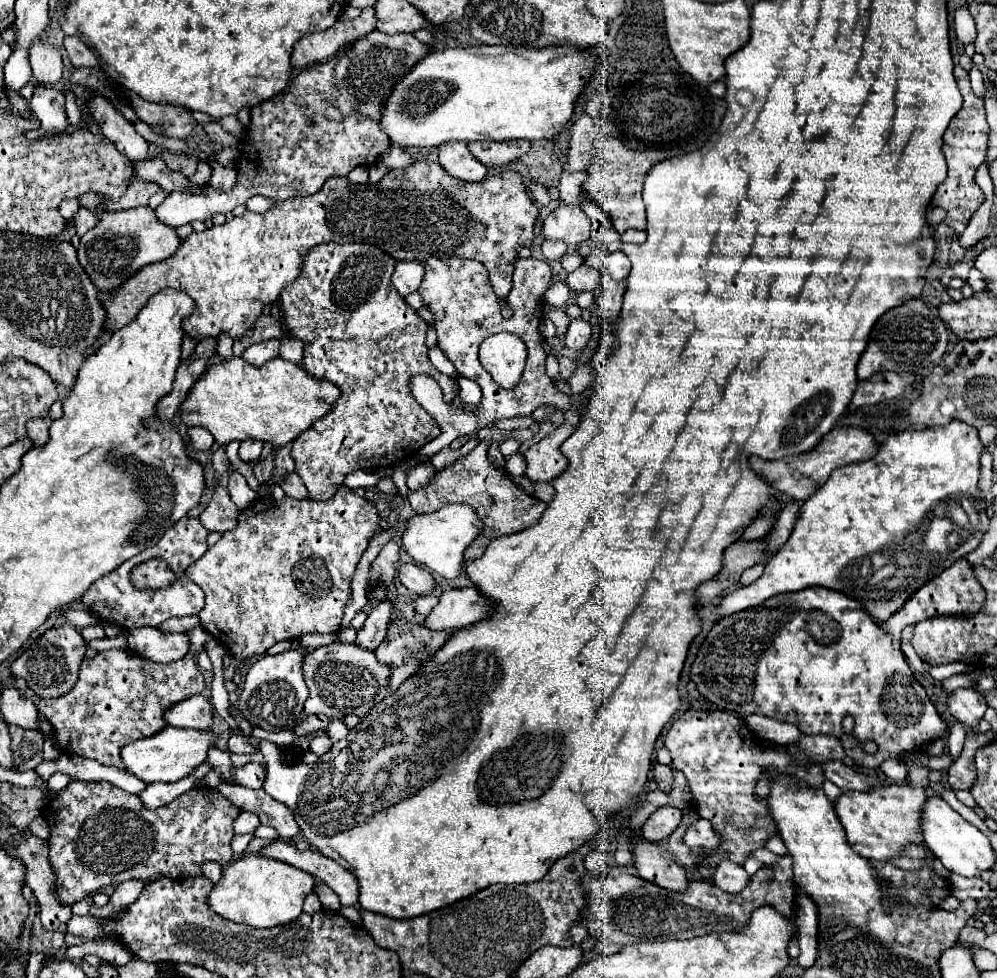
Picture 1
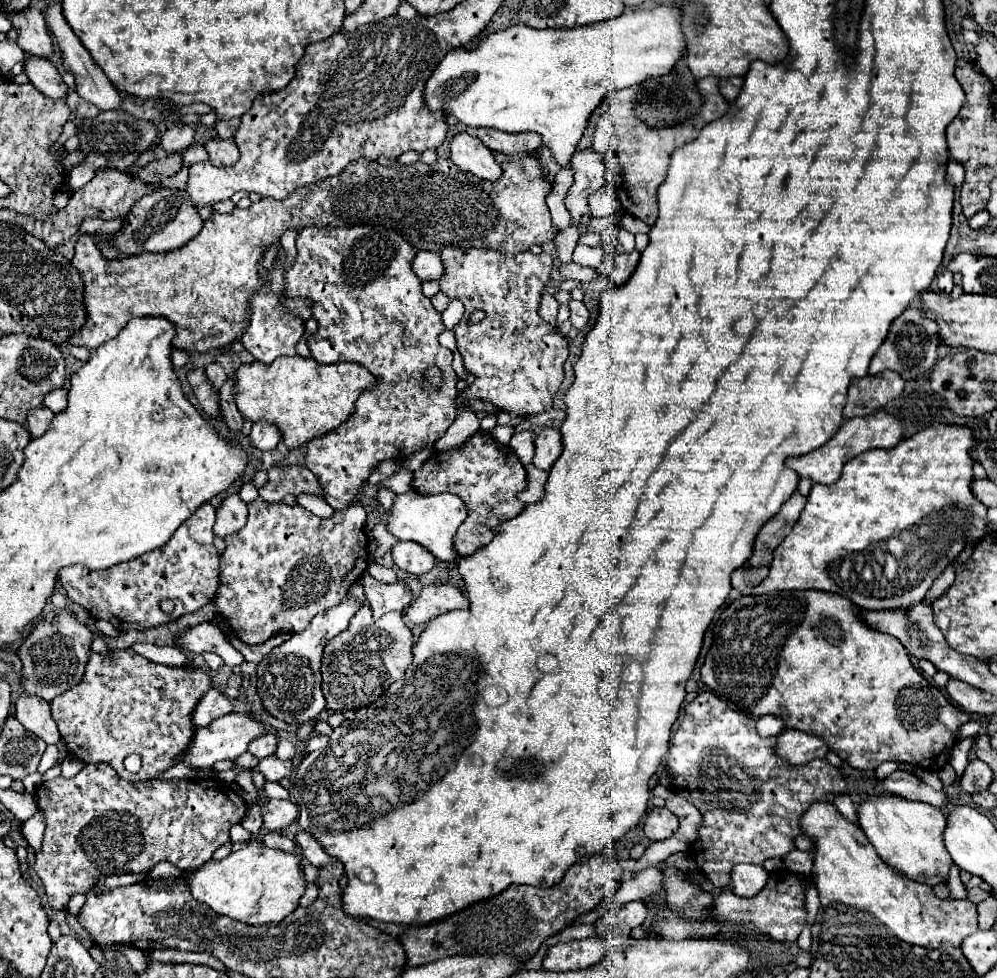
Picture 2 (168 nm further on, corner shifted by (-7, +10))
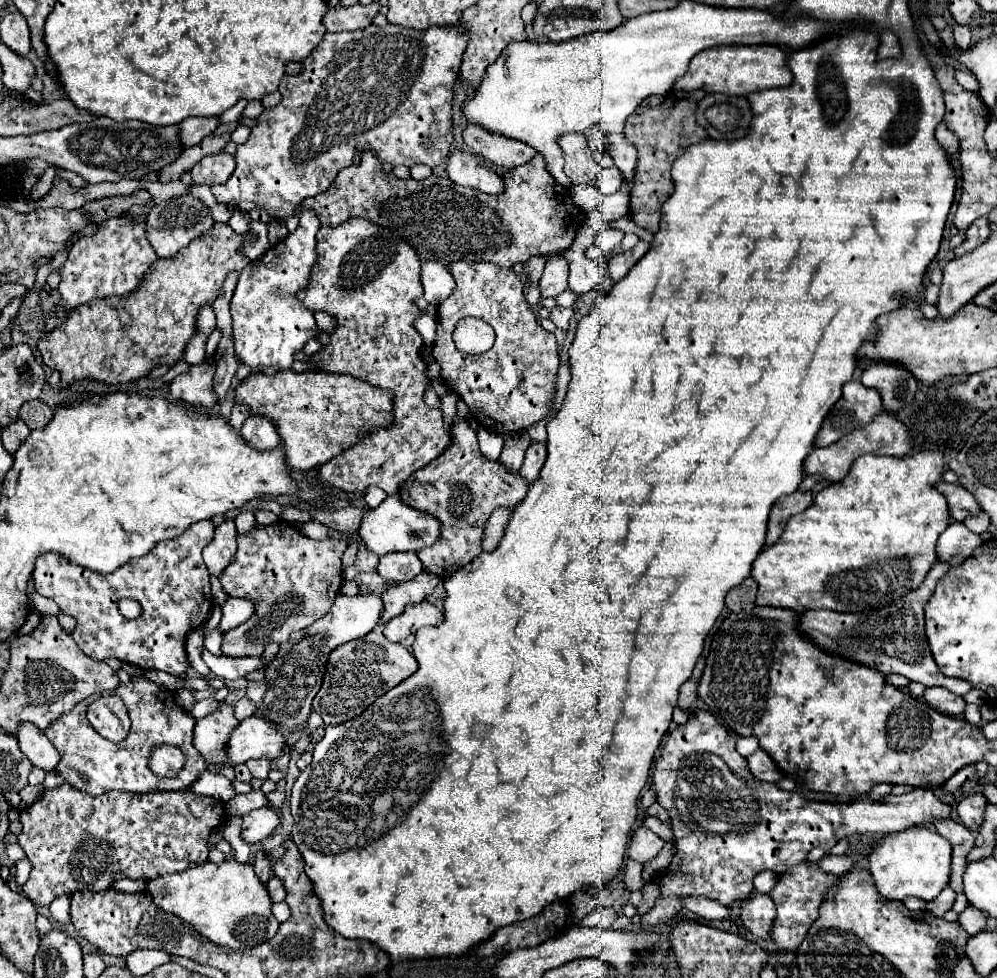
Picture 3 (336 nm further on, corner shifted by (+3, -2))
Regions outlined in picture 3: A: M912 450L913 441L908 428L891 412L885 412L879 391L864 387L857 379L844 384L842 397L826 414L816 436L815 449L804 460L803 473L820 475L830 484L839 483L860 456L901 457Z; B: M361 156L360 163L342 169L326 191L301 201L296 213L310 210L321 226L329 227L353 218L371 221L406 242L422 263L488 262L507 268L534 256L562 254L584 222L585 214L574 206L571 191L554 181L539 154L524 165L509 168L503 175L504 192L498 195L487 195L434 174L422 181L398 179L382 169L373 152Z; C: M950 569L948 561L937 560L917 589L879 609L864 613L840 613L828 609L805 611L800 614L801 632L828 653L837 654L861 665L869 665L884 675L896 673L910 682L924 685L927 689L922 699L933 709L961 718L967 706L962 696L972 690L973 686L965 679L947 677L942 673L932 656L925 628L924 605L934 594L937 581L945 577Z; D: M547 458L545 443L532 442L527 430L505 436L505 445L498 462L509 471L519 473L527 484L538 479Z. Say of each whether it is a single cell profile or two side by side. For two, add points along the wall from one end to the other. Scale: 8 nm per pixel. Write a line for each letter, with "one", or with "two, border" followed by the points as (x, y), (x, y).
A: two, border (884, 412), (878, 412), (866, 424), (843, 434), (834, 442), (825, 446), (815, 447)
B: one
C: two, border (927, 688), (929, 686), (939, 686), (961, 696)
D: two, border (533, 442), (525, 450), (519, 472)

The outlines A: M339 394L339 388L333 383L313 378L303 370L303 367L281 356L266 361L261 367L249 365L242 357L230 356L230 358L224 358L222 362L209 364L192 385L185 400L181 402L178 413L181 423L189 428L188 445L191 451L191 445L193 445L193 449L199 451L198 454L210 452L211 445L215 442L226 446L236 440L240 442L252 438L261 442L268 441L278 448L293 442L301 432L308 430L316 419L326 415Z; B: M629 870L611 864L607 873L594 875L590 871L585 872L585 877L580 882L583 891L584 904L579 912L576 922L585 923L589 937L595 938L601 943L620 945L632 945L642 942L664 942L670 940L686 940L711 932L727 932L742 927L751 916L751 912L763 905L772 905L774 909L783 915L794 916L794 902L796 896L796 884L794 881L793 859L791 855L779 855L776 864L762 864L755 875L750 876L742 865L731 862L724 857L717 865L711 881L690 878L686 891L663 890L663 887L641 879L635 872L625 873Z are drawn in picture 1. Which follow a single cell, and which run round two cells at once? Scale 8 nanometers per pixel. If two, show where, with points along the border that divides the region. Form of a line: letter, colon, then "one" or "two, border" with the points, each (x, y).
A: two, border (189, 428), (191, 426), (202, 426), (216, 441)
B: two, border (750, 876), (746, 884), (737, 893), (720, 889), (711, 880)

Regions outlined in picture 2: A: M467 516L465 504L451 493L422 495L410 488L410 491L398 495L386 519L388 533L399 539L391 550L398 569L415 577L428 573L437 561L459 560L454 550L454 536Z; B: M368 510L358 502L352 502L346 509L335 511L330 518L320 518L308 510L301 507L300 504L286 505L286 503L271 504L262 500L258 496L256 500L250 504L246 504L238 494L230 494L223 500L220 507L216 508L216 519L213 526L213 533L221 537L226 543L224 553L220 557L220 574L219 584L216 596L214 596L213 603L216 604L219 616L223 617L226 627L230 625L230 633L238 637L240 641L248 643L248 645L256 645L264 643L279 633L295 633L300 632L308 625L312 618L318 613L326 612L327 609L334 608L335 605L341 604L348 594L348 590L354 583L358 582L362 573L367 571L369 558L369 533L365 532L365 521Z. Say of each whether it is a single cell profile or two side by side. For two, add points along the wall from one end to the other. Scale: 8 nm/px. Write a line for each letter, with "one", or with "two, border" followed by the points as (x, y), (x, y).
A: two, border (399, 540), (413, 540), (421, 544), (437, 560)
B: two, border (247, 504), (245, 523), (238, 532), (233, 532), (223, 539)

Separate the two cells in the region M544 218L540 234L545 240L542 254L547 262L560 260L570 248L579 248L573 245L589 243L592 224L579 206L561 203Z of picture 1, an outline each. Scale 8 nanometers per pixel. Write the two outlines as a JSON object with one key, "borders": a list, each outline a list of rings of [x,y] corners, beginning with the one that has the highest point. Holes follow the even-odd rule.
{"borders":[[[[561,203],[544,218],[540,234],[545,241],[563,241],[570,248],[579,248],[573,245],[583,241],[589,243],[592,224],[579,206]]],[[[546,240],[542,244],[542,251],[543,255],[545,257],[545,260],[547,262],[549,261],[555,261],[555,259],[561,259],[566,253],[569,253],[570,247],[566,243],[563,243],[563,241],[559,240]]]]}

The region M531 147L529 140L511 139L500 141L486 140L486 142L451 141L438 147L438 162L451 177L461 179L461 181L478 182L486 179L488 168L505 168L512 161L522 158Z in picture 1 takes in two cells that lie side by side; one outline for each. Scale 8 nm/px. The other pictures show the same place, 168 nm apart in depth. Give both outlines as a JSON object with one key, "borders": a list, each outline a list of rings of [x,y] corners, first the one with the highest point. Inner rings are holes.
{"borders":[[[[511,139],[502,142],[486,140],[486,142],[466,144],[473,157],[488,168],[505,168],[512,161],[527,154],[531,147],[530,141],[525,139]]],[[[451,141],[438,147],[438,162],[451,177],[461,181],[478,182],[486,179],[488,167],[469,152],[464,141]]]]}

